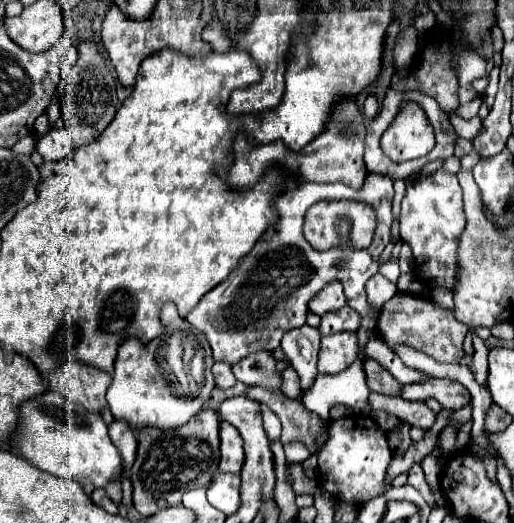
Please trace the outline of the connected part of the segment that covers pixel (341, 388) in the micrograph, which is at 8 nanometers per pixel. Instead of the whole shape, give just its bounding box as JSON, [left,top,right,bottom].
[301,327,370,421]

